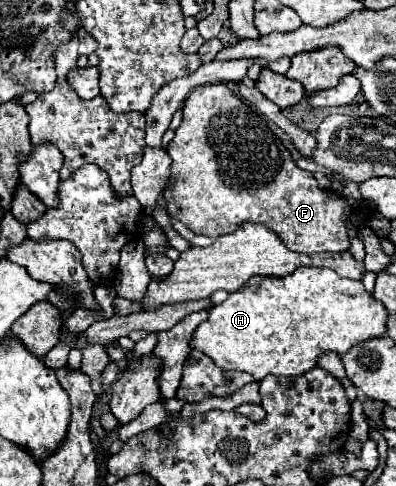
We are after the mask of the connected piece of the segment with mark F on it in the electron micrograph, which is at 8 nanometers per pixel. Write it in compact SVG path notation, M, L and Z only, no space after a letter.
M226 83L206 85L194 89L184 103L184 121L176 129L176 137L166 147L172 157L172 173L164 199L168 203L168 215L188 225L198 235L222 237L232 233L242 223L264 223L286 243L288 249L298 253L340 253L350 247L346 221L356 213L364 219L372 211L350 209L346 199L338 193L330 193L318 187L312 173L302 171L282 141L270 131L266 121L248 107Z

